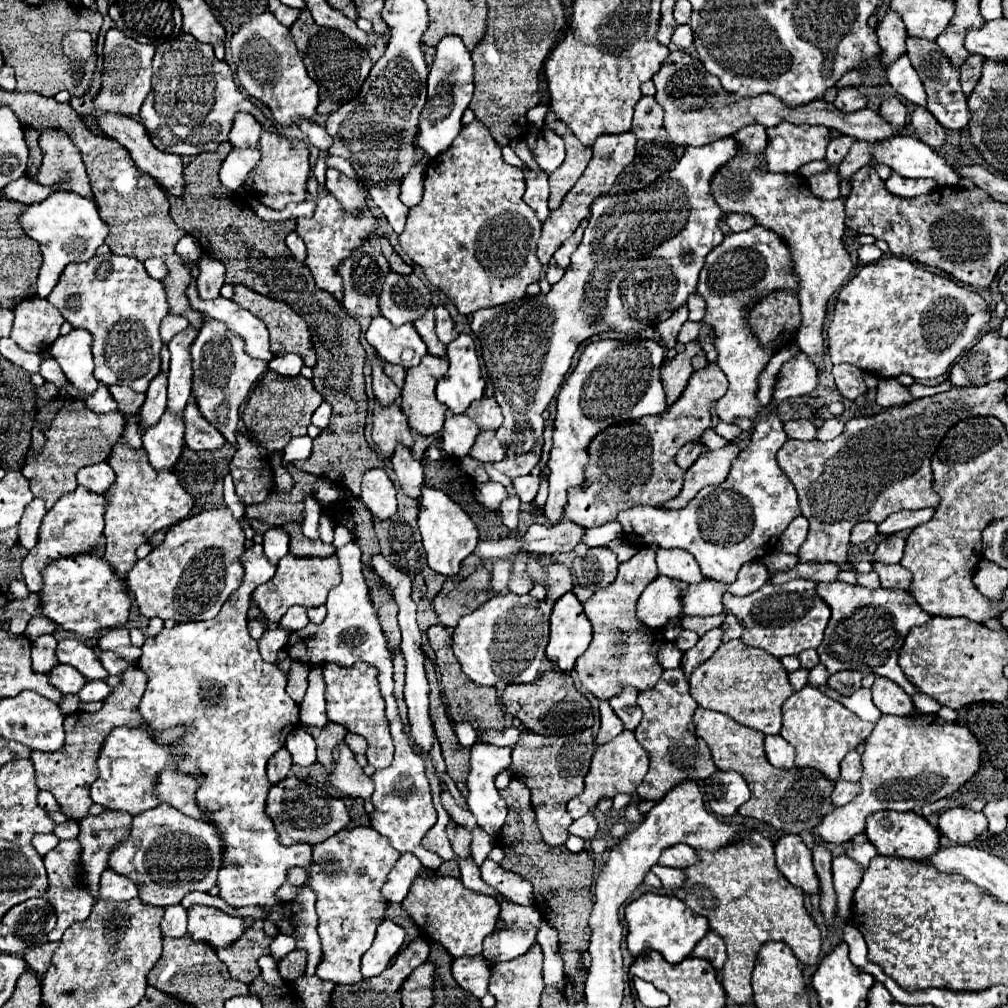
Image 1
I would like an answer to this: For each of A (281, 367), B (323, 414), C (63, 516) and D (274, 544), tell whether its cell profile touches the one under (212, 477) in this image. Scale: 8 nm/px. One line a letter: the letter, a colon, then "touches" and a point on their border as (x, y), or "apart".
A: apart
B: apart
C: apart
D: apart

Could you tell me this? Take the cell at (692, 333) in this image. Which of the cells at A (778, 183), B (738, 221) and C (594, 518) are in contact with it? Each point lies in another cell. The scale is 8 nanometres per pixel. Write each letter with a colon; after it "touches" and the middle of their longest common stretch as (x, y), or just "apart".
A: touches (787, 249)
B: touches (743, 230)
C: touches (727, 388)

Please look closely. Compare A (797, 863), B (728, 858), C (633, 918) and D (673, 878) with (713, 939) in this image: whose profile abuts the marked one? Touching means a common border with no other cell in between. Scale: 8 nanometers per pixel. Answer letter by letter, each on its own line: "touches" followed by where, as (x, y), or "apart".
A: apart
B: touches (724, 944)
C: touches (697, 942)
D: apart

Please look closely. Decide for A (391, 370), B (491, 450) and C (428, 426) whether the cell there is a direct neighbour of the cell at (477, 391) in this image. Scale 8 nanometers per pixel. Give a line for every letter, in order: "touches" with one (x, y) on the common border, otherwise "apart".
A: apart
B: apart
C: touches (437, 382)

